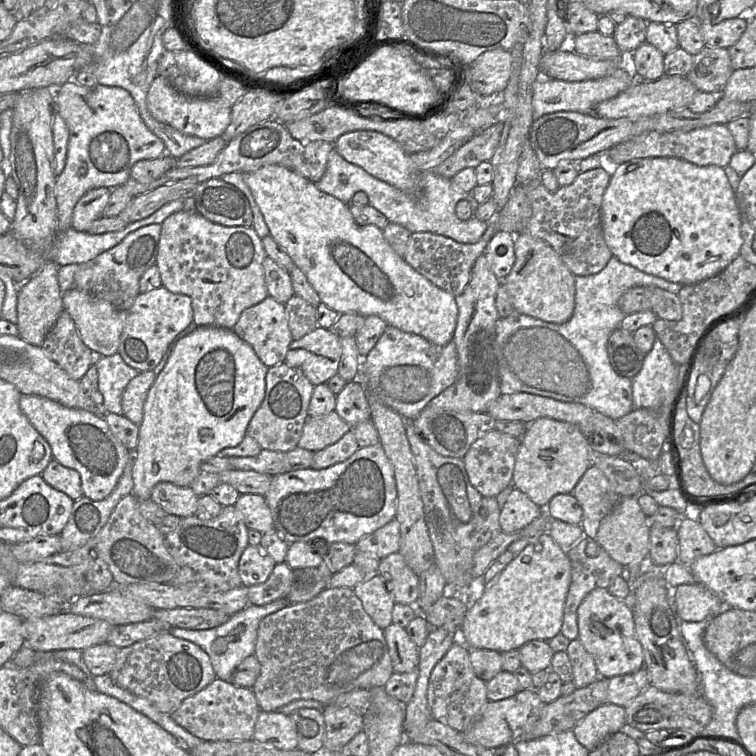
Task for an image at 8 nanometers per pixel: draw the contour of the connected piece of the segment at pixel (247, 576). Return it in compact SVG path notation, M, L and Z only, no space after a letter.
M248 545L238 563L238 574L242 585L251 587L264 583L273 571L276 563L259 546Z

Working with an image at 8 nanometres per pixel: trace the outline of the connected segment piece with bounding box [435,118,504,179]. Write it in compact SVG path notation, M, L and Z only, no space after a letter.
M500 118L457 149L435 168L435 172L451 179L465 168L475 169L481 162L490 161L499 144L503 128L503 119Z

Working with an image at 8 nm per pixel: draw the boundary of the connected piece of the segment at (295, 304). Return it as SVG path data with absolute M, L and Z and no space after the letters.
M294 294L286 303L288 326L293 340L298 340L318 327L317 307Z

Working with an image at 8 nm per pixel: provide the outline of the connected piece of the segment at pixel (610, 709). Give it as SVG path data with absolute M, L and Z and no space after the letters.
M608 703L587 714L576 724L573 732L577 741L588 751L591 751L607 737L620 732L625 723L625 708Z

